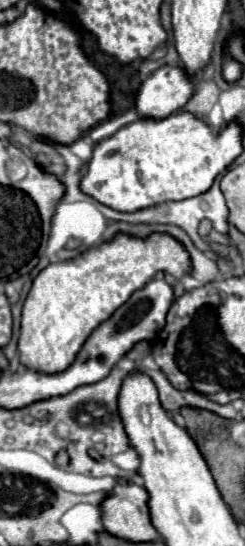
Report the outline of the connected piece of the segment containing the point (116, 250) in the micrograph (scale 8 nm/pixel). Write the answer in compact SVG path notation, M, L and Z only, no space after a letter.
M153 232L147 238L117 234L83 254L43 268L25 298L21 316L21 364L39 372L63 372L87 336L105 322L127 298L143 288L157 272L183 278L191 272L191 256L171 234Z

